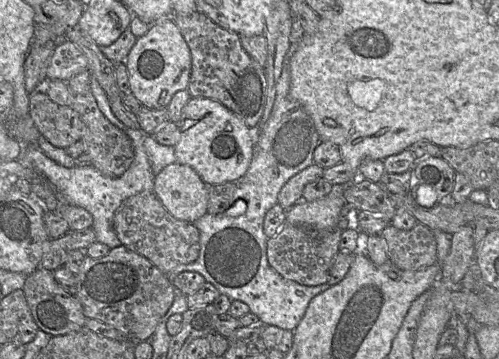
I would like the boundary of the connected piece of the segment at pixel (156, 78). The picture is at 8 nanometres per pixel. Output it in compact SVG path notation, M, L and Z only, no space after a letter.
M172 17L158 18L149 25L148 31L137 38L126 58L129 89L143 106L166 108L177 91L188 87L191 53Z

